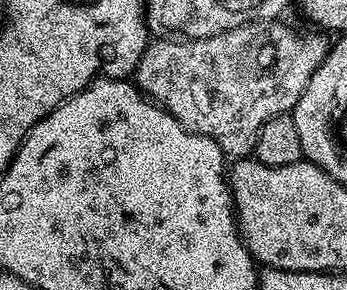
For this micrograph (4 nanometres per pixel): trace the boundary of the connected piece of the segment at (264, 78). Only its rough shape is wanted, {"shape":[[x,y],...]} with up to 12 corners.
{"shape":[[284,21],[149,42],[134,82],[248,157],[327,57]]}

